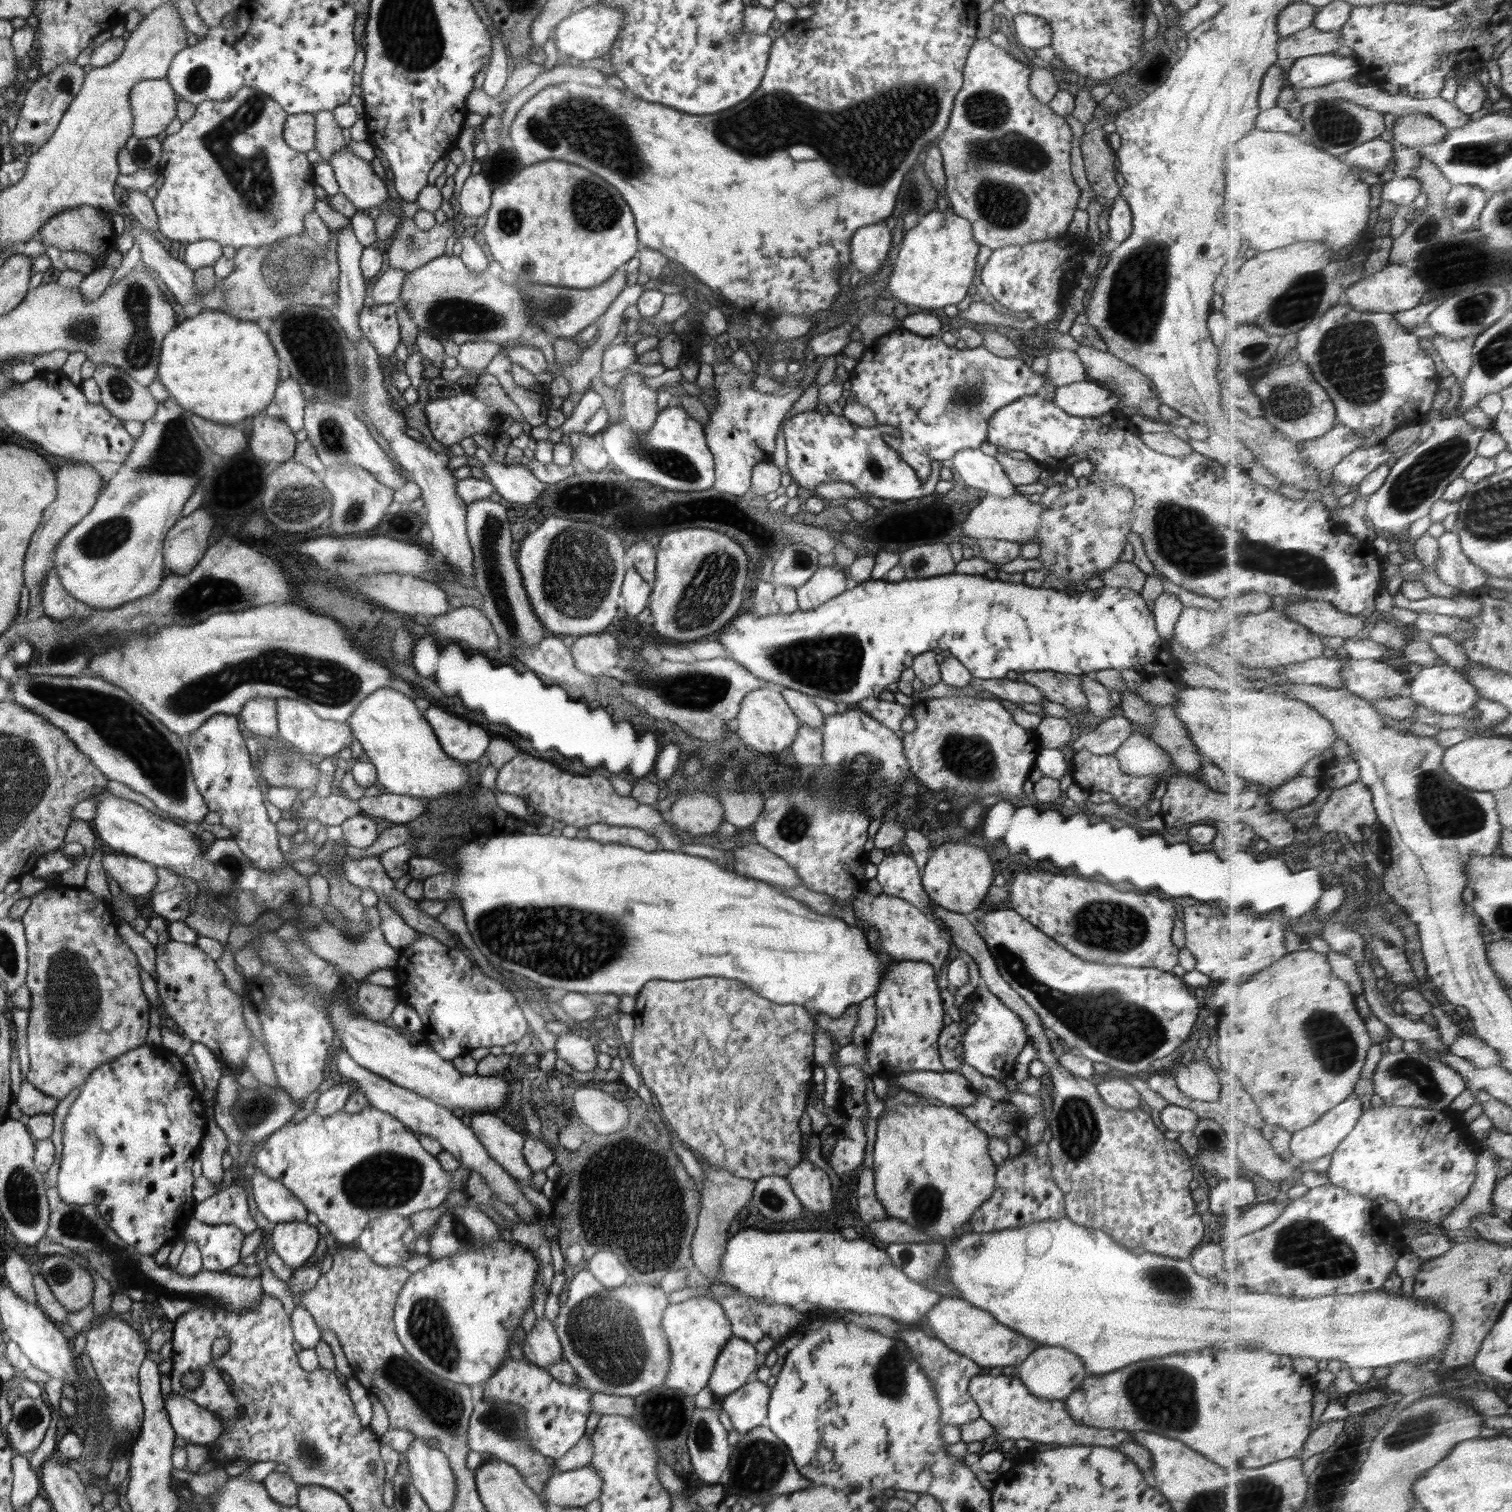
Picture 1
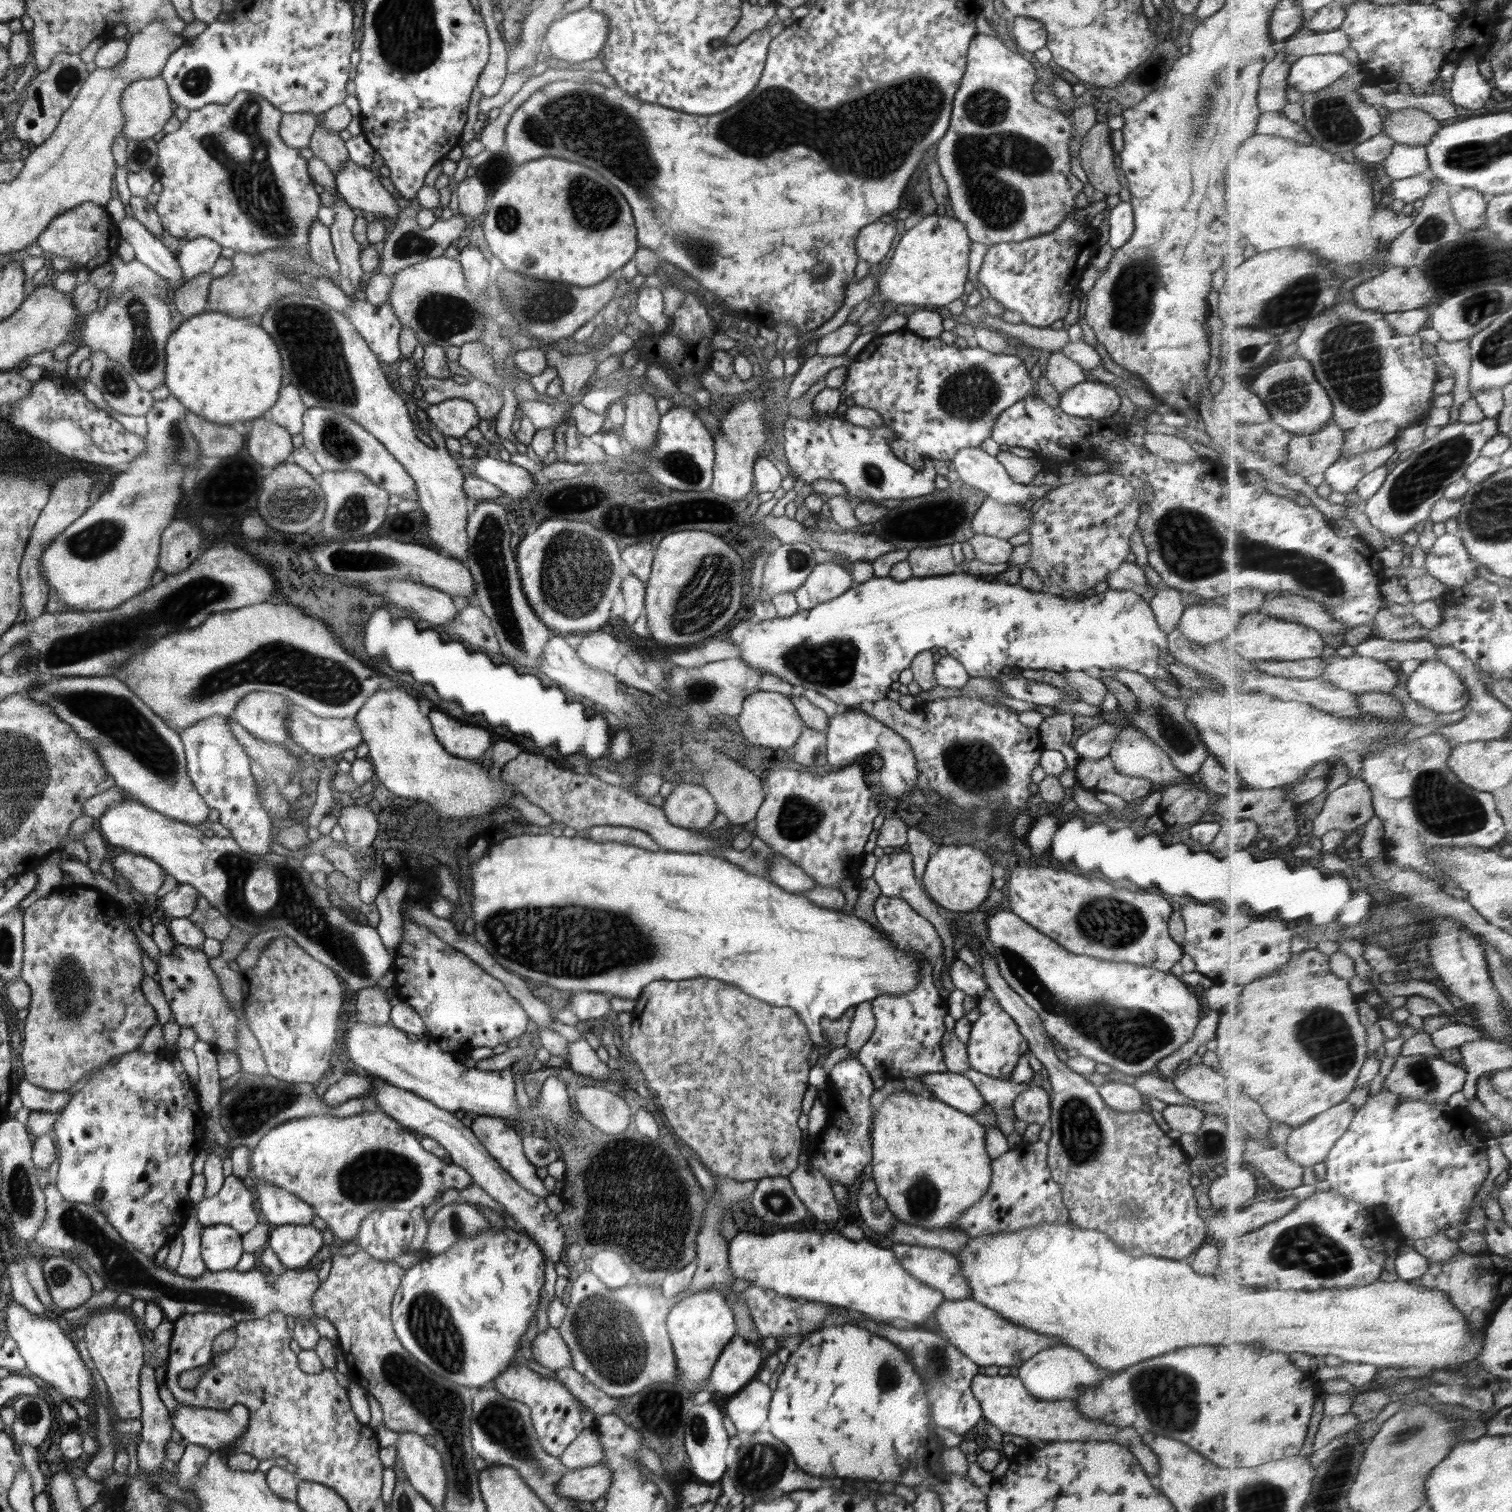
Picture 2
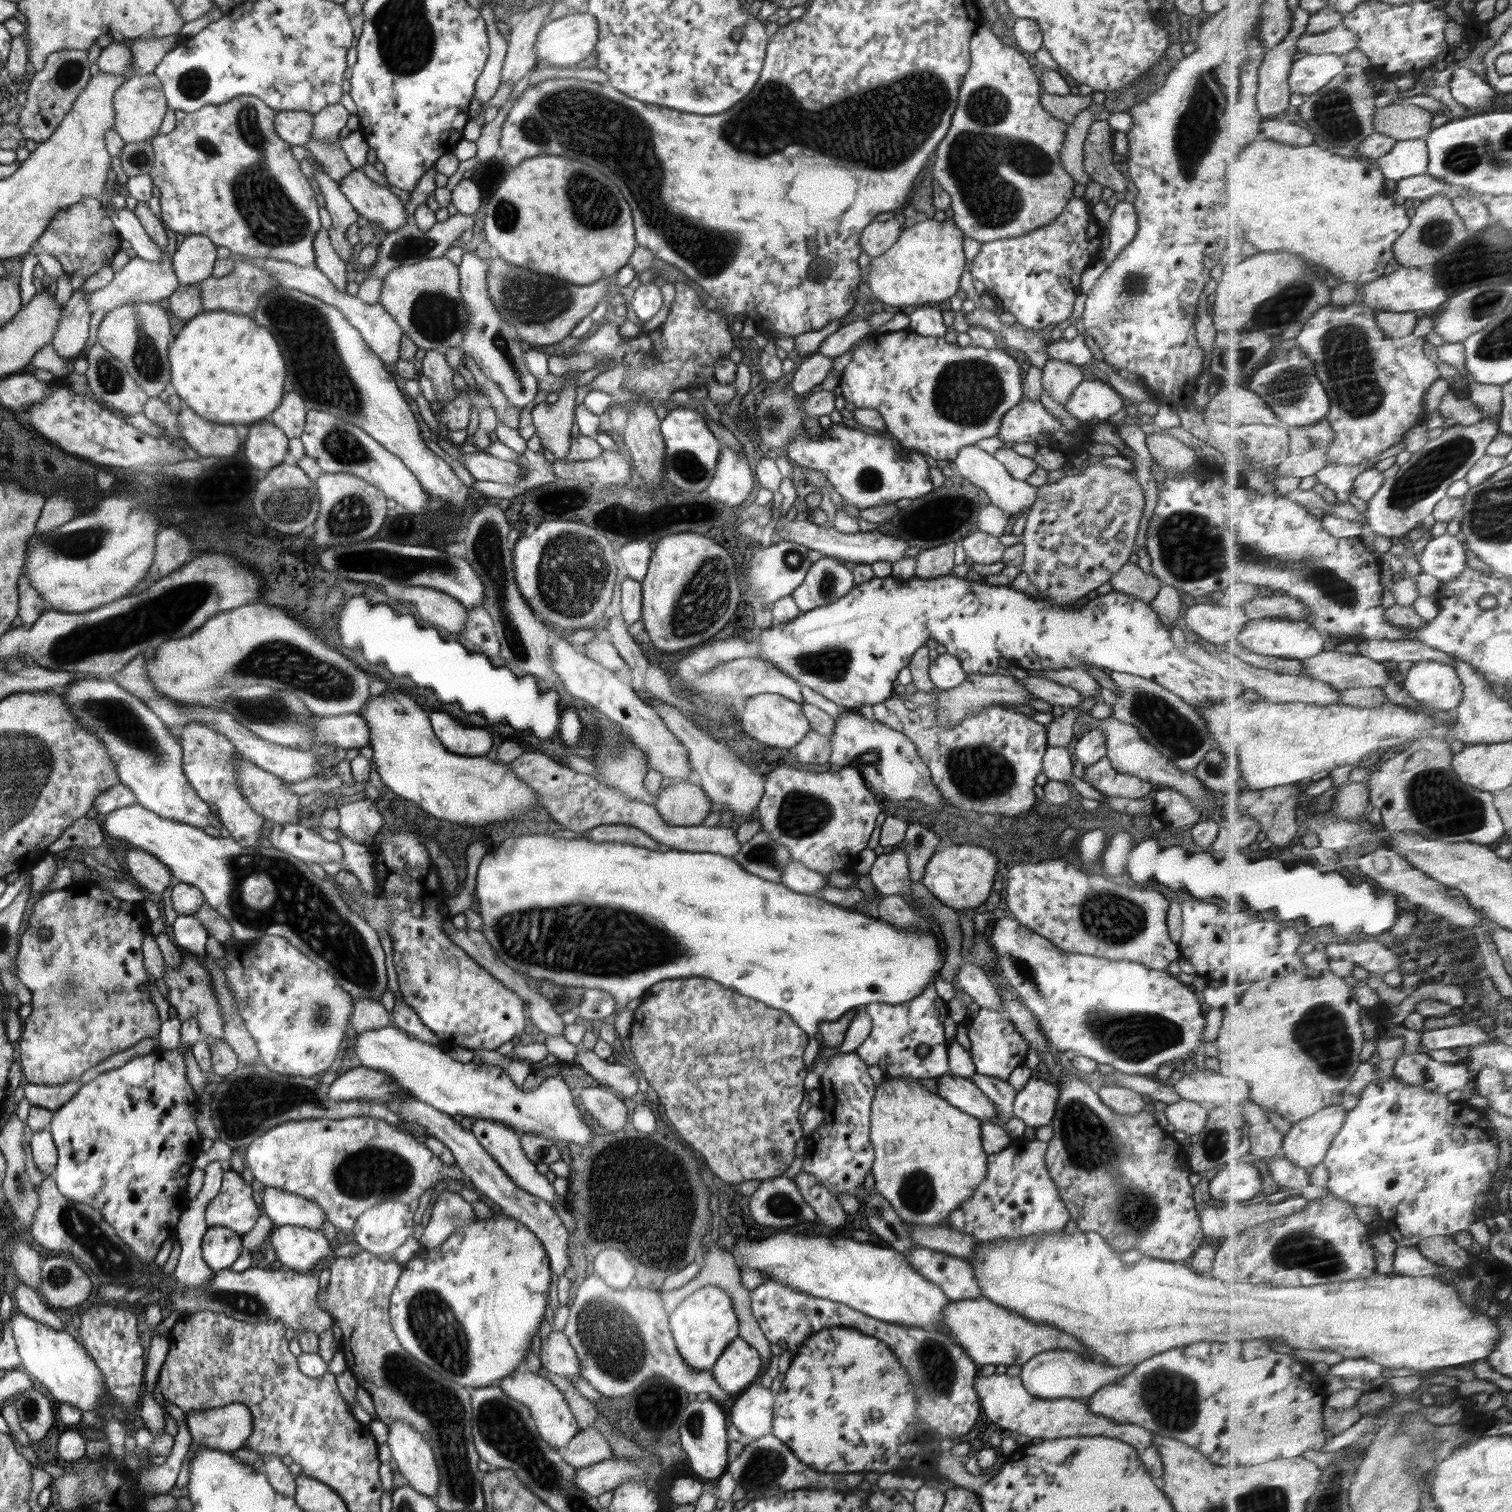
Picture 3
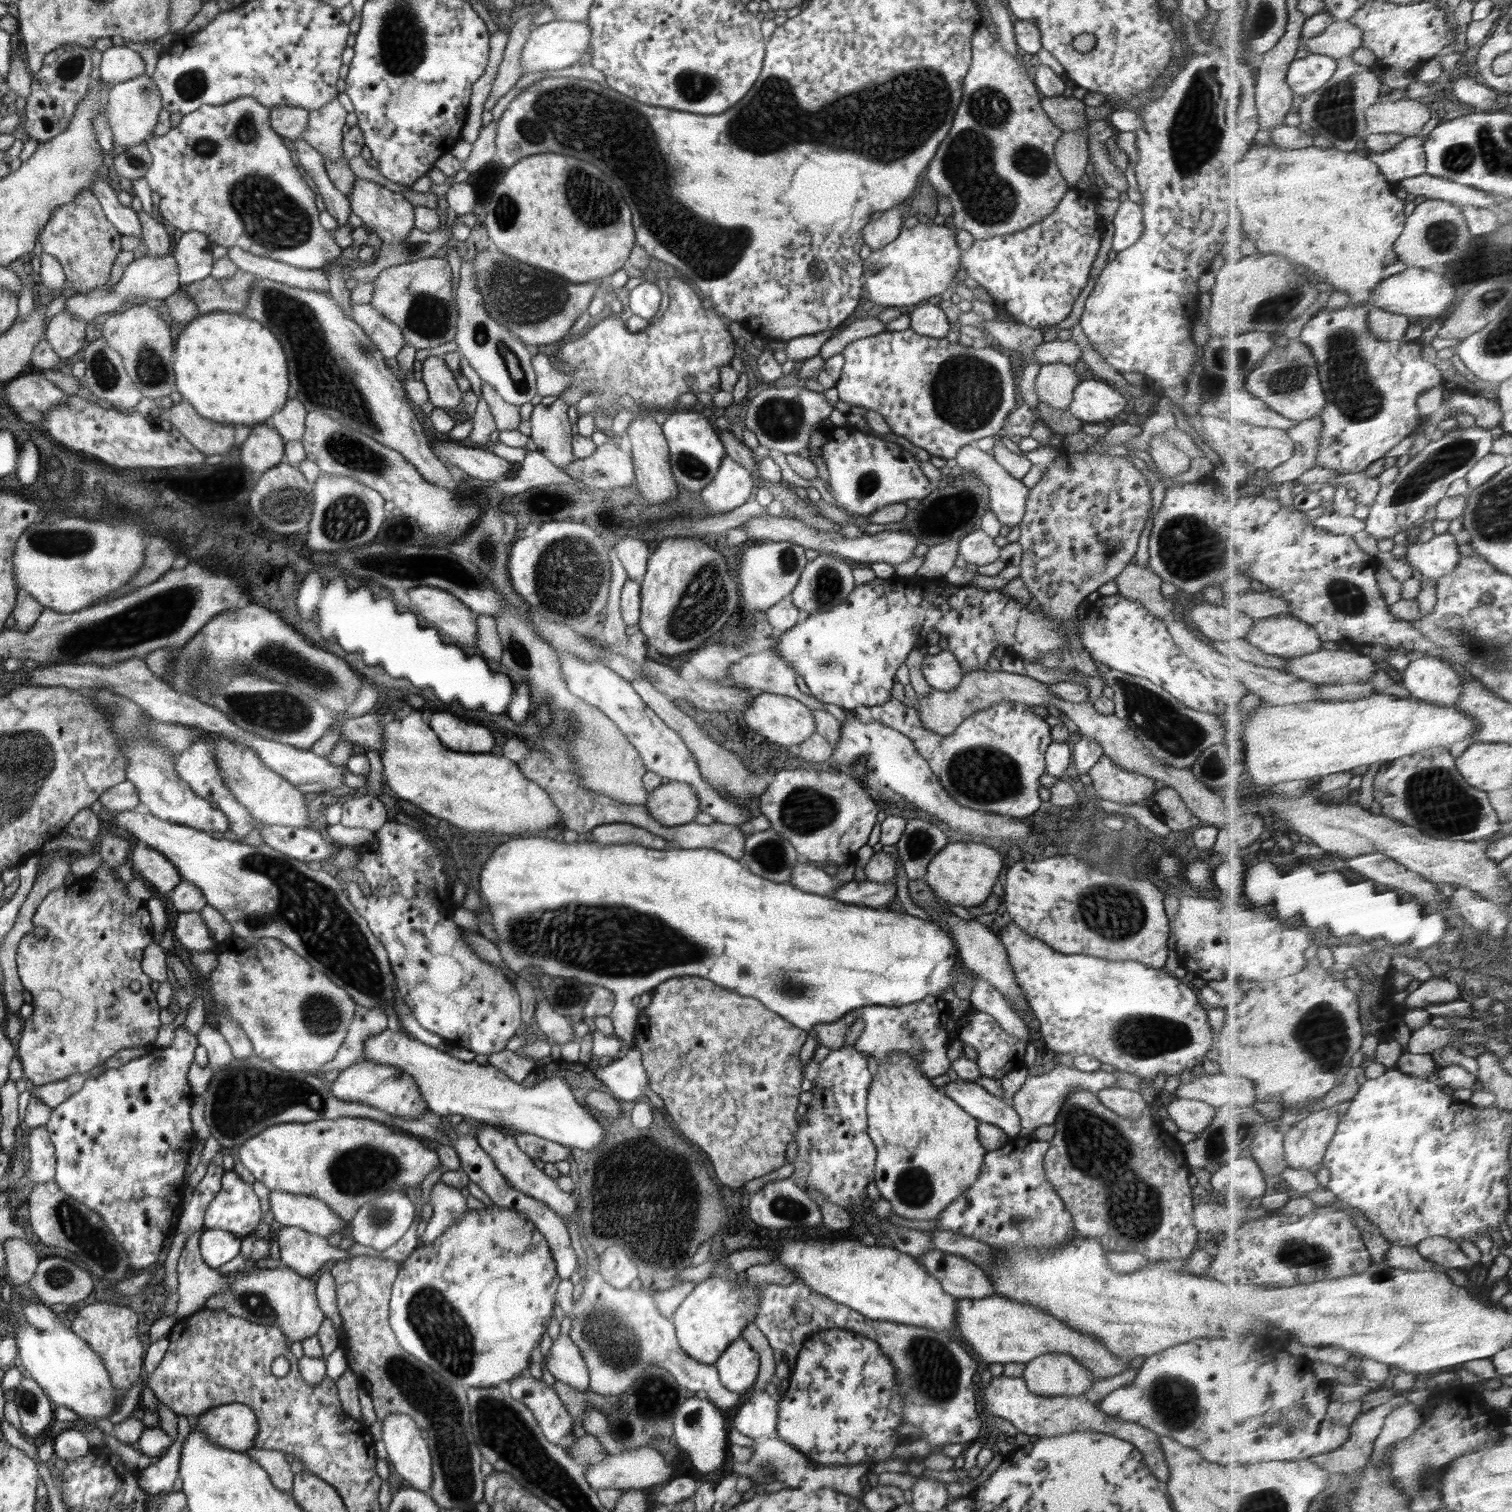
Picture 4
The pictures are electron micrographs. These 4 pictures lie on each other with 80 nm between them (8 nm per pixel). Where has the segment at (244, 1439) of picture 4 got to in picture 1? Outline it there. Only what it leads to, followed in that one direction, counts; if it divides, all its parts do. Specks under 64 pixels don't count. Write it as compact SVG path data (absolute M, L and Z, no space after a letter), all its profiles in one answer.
M172 1391L163 1399L175 1435L197 1445L211 1444L222 1434L222 1421L195 1402Z

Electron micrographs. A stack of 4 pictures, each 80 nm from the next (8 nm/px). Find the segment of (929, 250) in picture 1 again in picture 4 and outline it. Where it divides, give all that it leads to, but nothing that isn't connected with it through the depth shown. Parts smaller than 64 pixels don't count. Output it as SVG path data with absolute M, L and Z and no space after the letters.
M918 223L912 228L902 228L896 240L878 250L872 250L870 256L863 261L863 284L867 290L866 294L873 305L880 307L888 306L910 306L920 304L922 300L942 296L948 288L953 287L956 272L961 268L960 257L962 250L956 243L956 234L946 225L935 223Z

